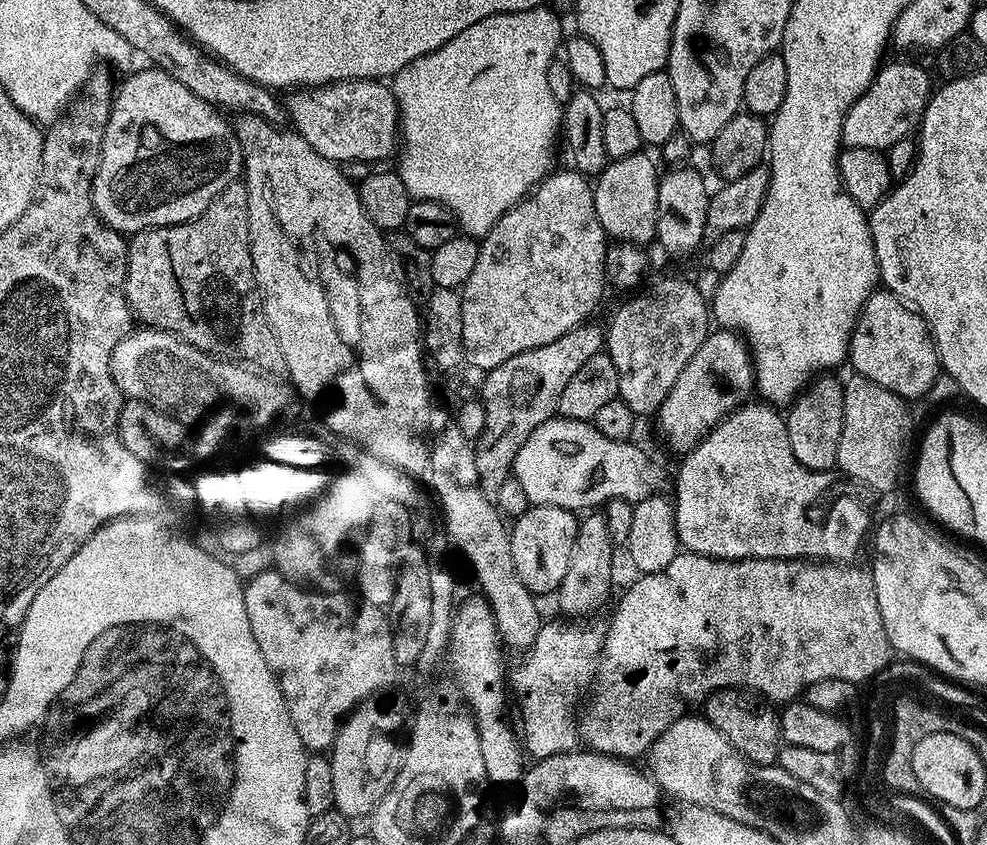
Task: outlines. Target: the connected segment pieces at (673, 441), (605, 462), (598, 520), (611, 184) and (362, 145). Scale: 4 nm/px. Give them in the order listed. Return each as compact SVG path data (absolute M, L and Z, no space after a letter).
M712 330L688 362L660 403L660 432L679 454L687 454L700 439L720 423L733 408L745 403L754 392L752 354L743 336L735 330Z
M553 418L542 422L522 442L516 457L512 462L511 475L522 486L522 494L526 494L529 505L532 506L558 506L569 510L592 510L595 504L603 505L605 502L635 502L653 495L651 476L656 468L648 461L648 456L628 440L615 440L606 438L596 428L595 423L586 420L565 420Z
M596 514L585 515L588 517L586 517L585 520L583 517L583 519L581 519L579 523L577 523L576 537L574 538L574 542L570 546L569 561L566 562L566 572L562 574L562 580L559 584L559 587L556 589L554 593L554 599L556 599L557 606L560 607L561 610L564 611L566 615L568 615L568 616L565 616L568 618L584 618L580 616L586 615L587 612L594 611L595 608L602 607L603 604L606 603L608 600L608 591L610 591L612 588L612 544L614 545L614 534L613 534L613 531L610 529L610 525L607 519L605 519L603 515L600 515L600 516L592 516L592 515L596 515Z
M641 150L626 158L612 160L599 176L595 177L592 193L598 222L602 222L605 237L616 242L647 246L656 240L656 211L660 176L656 164Z
M333 80L287 93L286 116L291 127L322 158L343 162L384 160L398 148L400 108L391 87L380 80Z

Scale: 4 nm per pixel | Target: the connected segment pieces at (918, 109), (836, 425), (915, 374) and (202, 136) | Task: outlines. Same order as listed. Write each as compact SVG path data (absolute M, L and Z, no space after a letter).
M887 64L877 71L871 86L844 114L840 138L849 148L888 150L891 144L898 143L911 128L913 131L924 115L930 95L927 74L916 64Z
M820 374L792 401L786 412L790 448L798 462L815 472L836 468L838 438L842 438L844 417L844 385L832 374Z
M887 290L873 292L872 297L862 306L850 337L850 364L851 360L856 367L853 369L859 375L904 397L908 402L913 402L912 400L918 399L919 396L927 397L942 368L940 358L936 354L936 341L932 338L928 321L916 311L915 307L909 306L901 297Z
M147 66L141 72L136 72L121 88L115 89L112 98L112 109L104 127L104 137L100 143L100 165L96 177L92 179L92 204L96 214L109 228L121 234L135 234L145 228L165 228L167 224L185 224L195 216L201 216L206 206L227 184L233 183L241 175L244 153L240 151L240 139L237 138L233 125L223 120L221 113L213 105L208 104L198 94L194 94L186 85L170 72L162 68Z

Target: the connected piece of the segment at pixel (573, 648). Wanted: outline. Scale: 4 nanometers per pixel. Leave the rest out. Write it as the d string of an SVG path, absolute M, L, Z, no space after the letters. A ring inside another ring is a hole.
M541 623L534 642L523 653L524 661L510 672L510 692L516 695L516 708L520 711L518 732L522 737L522 748L536 760L570 752L577 747L572 703L581 699L580 691L583 688L585 691L589 683L590 669L602 643L597 633L595 636L590 629L580 625L583 623L564 623L568 624Z

